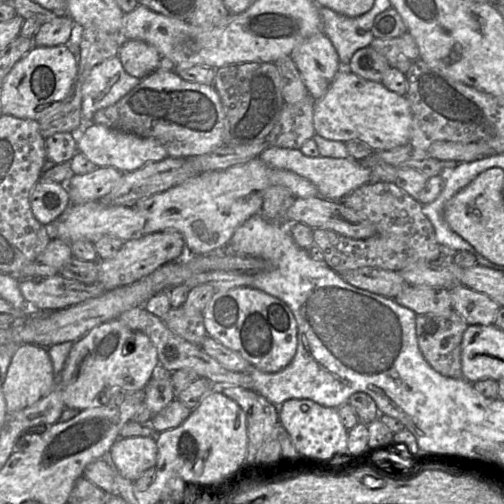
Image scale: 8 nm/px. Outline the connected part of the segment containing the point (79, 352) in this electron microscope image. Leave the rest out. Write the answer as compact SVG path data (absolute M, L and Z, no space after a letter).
M118 319L105 322L74 342L64 368L58 375L63 402L66 409L81 412L98 405L100 394L106 389L144 390L158 366L157 349L147 335L131 330Z

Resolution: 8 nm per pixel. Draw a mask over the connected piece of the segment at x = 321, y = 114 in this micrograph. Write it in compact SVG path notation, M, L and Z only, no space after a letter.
M343 67L325 95L316 100L313 124L316 134L333 141L360 140L374 151L389 151L409 143L412 111L406 96L388 90L381 82L366 80Z

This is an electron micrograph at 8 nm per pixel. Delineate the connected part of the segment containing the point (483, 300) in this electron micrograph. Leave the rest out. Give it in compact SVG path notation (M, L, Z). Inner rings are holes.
M459 285L449 290L452 309L455 310L468 325L494 325L501 306L489 296Z

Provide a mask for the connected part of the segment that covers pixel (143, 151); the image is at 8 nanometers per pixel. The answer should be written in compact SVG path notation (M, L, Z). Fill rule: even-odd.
M95 123L85 126L78 134L77 150L97 167L113 167L122 173L135 171L169 156L164 146L152 138L141 137Z

